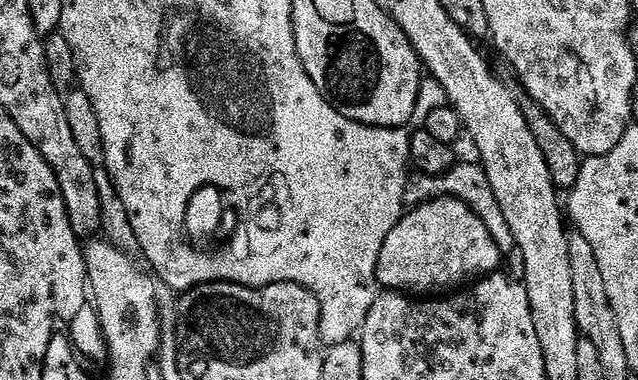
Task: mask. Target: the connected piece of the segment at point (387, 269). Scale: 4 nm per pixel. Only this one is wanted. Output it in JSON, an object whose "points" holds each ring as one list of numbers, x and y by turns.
{"points":[[452,197,435,198,412,207,391,228,379,252,377,284,410,296,449,292,500,271,501,259,503,253,487,225,467,203]]}

